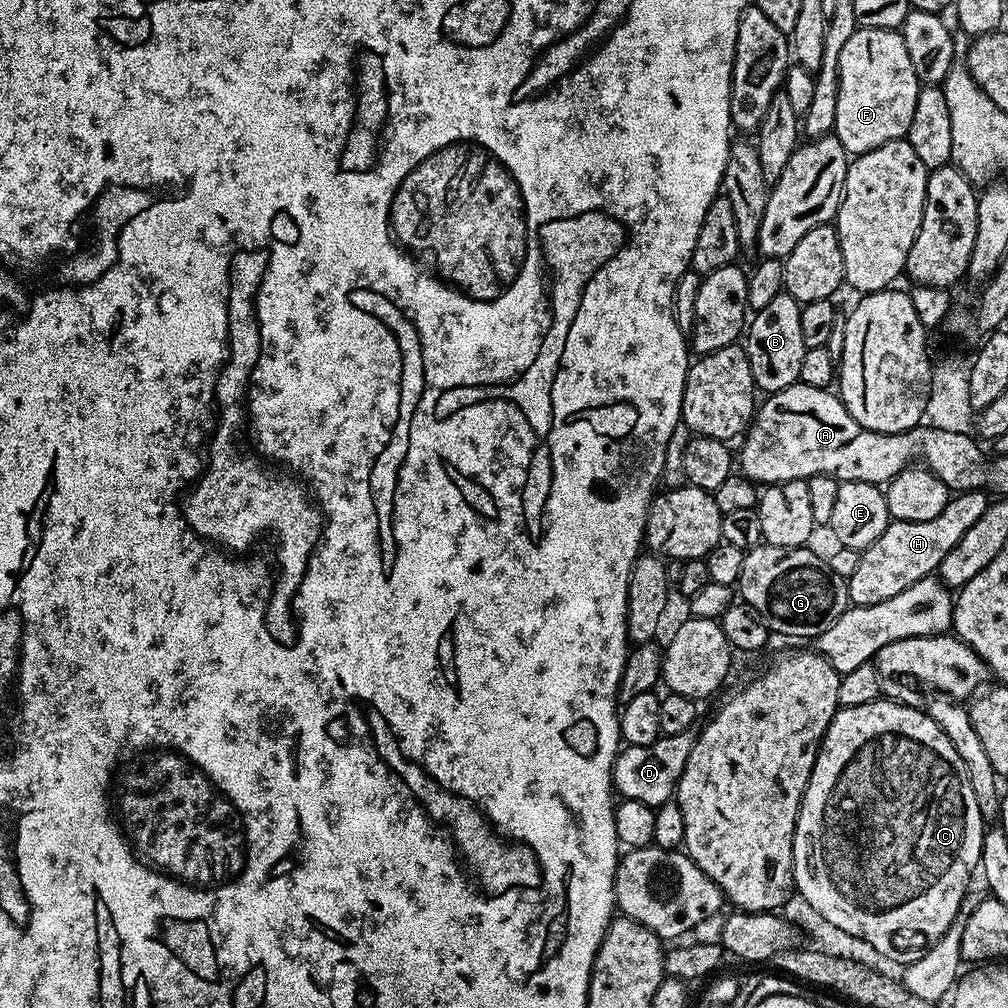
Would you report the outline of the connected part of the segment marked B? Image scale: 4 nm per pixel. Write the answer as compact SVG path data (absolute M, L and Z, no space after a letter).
M783 291L767 306L762 306L762 310L755 313L747 325L746 340L748 336L748 344L743 345L743 350L750 358L750 374L754 374L754 382L761 393L771 394L799 381L802 370L802 354L805 349L802 336L801 307L802 305L794 297Z

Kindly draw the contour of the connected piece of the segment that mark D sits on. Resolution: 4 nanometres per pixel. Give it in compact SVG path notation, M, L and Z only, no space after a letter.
M689 730L682 734L661 735L650 746L621 747L612 767L613 789L625 800L646 802L651 808L659 808L675 797L676 784L682 778L682 770L686 770L686 758L690 758L696 737L697 733Z

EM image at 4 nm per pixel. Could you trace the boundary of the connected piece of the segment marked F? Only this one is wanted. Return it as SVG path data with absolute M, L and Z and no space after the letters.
M857 27L842 49L834 134L853 157L861 156L863 152L874 150L891 140L905 139L910 122L914 122L914 106L918 106L921 87L920 79L914 74L914 62L910 62L910 54L906 54L906 42L899 30Z

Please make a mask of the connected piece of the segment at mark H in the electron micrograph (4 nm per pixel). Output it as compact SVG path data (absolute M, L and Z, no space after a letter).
M973 490L953 495L948 505L938 514L938 518L930 518L930 522L906 522L892 520L886 530L870 547L860 552L860 561L854 574L846 579L848 582L848 599L853 605L870 606L878 602L886 602L886 598L894 598L894 594L902 594L906 586L918 582L923 576L933 575L939 569L942 558L954 550L954 546L982 518L988 509L990 496L987 491Z

